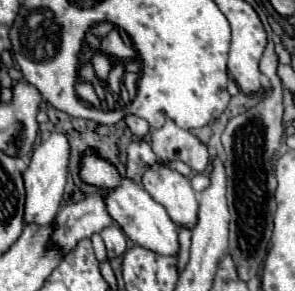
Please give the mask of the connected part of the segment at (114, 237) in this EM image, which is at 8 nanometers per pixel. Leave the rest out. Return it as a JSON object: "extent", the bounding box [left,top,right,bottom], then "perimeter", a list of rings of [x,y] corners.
{"extent":[100,224,127,259],"perimeter":[[[117,224],[107,226],[107,228],[104,228],[100,232],[100,235],[105,244],[109,259],[119,257],[125,250],[127,250],[125,234],[123,234],[123,230],[121,230]]]}

